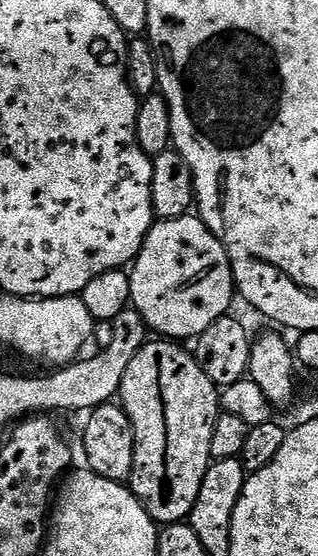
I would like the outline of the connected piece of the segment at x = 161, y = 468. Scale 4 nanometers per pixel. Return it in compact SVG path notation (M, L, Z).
M155 341L145 343L143 349L134 357L134 361L130 361L130 365L126 368L126 375L122 377L118 402L130 417L130 425L134 429L134 465L130 476L130 490L135 495L136 500L148 510L148 516L156 520L157 524L167 525L185 522L192 514L194 505L198 501L198 489L202 489L202 477L206 477L208 464L213 462L210 453L210 437L214 437L214 425L216 424L216 418L222 414L222 408L220 405L220 391L216 383L210 381L210 377L206 377L206 373L198 365L195 354L191 350L183 351L180 348L183 346L176 341L156 342L160 343L155 343Z

